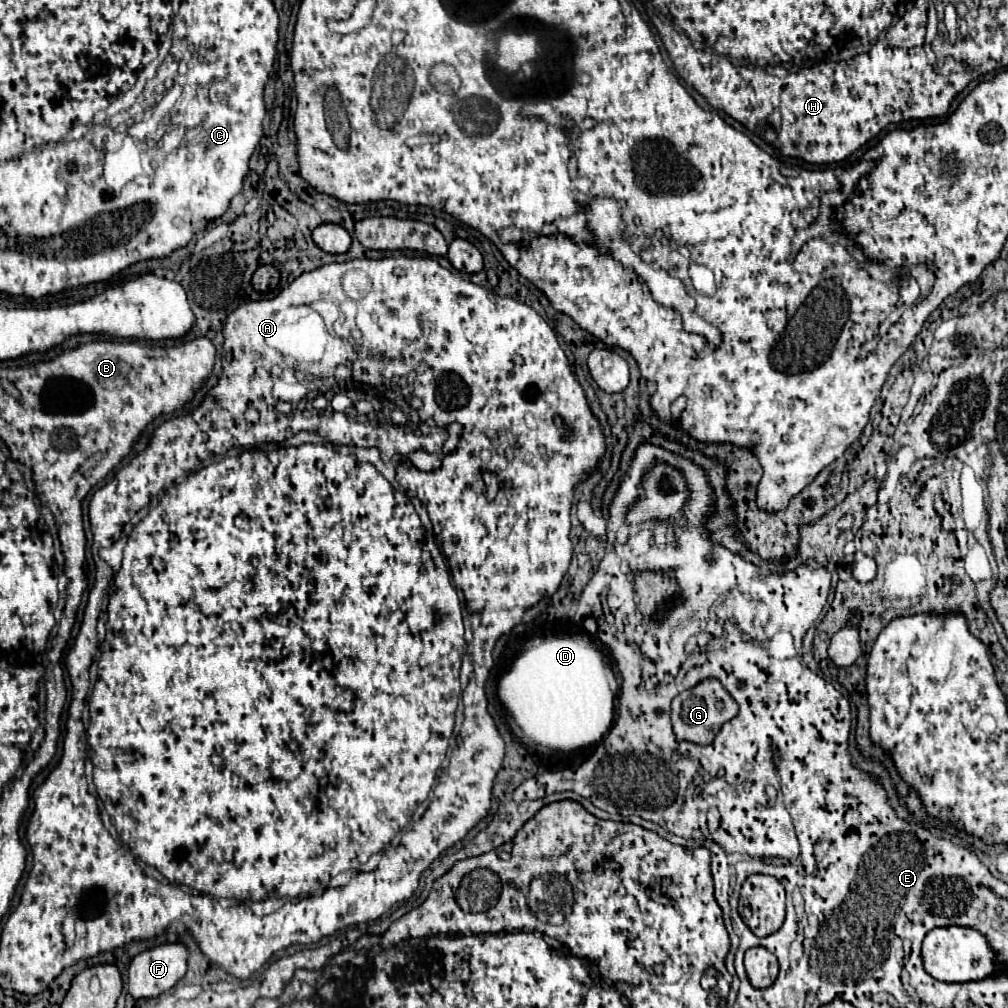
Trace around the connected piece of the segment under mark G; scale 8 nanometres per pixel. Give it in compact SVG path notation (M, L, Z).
M703 679L695 687L679 693L673 699L673 711L671 711L671 721L673 721L673 731L677 733L679 739L691 741L697 745L709 745L723 723L731 721L739 713L739 705L735 699L727 693L727 689L721 685L719 679Z

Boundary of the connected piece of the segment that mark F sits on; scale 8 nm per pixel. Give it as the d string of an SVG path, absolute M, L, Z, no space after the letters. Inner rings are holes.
M161 943L133 957L129 965L129 991L135 999L157 997L169 991L187 971L189 951L183 943Z

